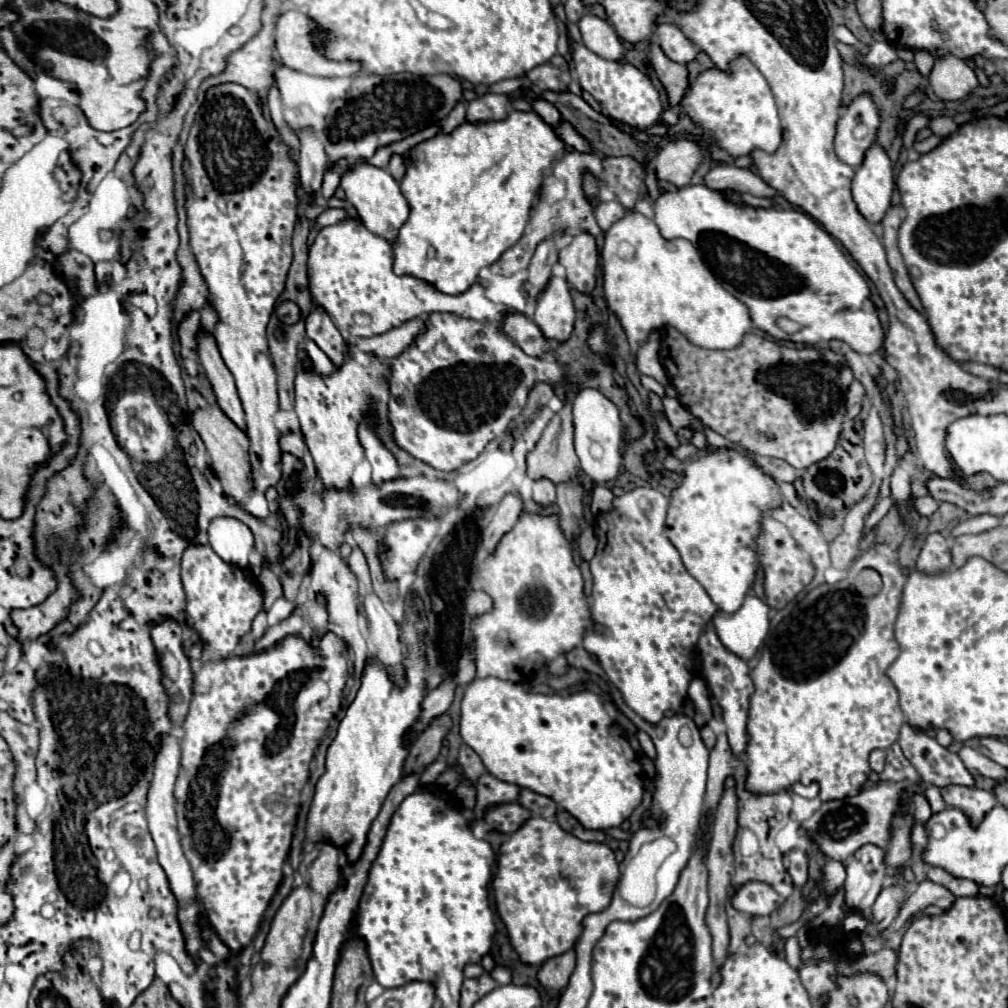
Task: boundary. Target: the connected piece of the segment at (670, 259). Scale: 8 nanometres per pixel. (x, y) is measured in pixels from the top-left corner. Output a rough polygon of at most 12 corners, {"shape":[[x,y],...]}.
{"shape":[[627,212],[605,232],[607,304],[633,352],[661,324],[737,348],[749,308],[693,244]]}

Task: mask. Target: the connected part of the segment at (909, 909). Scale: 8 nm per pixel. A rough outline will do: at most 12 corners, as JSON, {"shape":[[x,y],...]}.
{"shape":[[931,880],[906,882],[907,898],[893,924],[899,930],[930,905],[947,910],[955,896]]}

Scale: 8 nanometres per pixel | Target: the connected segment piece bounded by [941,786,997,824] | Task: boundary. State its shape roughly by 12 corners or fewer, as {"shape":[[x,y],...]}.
{"shape":[[965,786],[941,790],[945,804],[979,824],[997,804],[991,792]]}

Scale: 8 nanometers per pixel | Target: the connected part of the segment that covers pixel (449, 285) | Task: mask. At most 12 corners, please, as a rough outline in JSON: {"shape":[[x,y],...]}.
{"shape":[[535,112],[407,154],[395,274],[465,292],[565,152]]}

